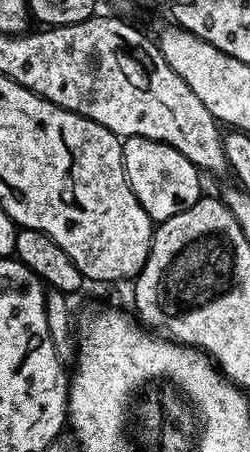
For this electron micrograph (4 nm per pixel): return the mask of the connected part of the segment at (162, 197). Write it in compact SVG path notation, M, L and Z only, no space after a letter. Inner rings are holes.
M138 136L124 137L121 149L127 182L143 210L154 222L167 218L175 218L175 214L183 214L183 210L191 210L195 202L202 199L202 173L179 150L151 138Z

